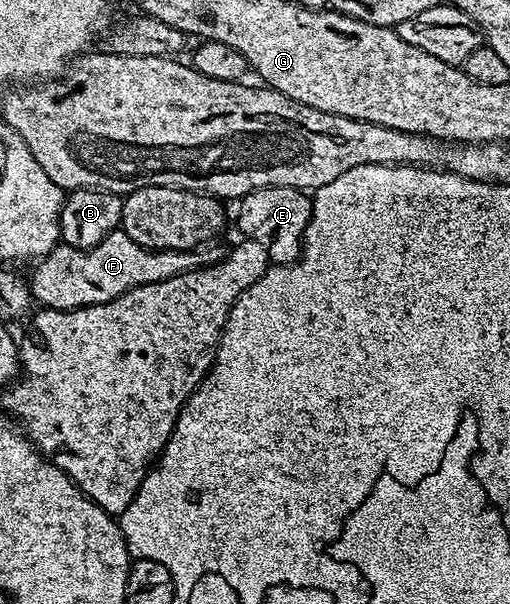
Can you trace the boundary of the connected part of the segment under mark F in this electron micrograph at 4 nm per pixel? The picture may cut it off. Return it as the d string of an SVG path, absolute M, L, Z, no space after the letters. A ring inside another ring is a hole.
M118 228L93 249L75 249L63 243L57 244L47 257L35 262L36 270L30 276L30 288L33 298L41 306L49 309L81 309L87 305L106 303L134 287L165 281L191 269L203 269L205 265L219 261L221 256L222 250L216 243L195 251L148 249L134 243L123 228Z

